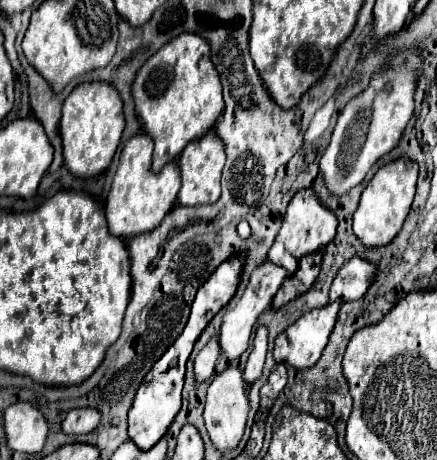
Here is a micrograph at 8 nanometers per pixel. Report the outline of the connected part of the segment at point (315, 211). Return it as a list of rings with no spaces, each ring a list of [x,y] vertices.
[[[300,190],[292,202],[288,204],[288,210],[286,210],[286,216],[282,220],[282,228],[268,252],[268,260],[272,264],[278,264],[282,268],[286,268],[288,274],[294,274],[296,272],[296,264],[300,262],[302,256],[306,254],[312,254],[316,250],[320,250],[324,244],[328,244],[336,234],[336,216],[334,212],[326,210],[318,198],[314,196],[312,190]]]

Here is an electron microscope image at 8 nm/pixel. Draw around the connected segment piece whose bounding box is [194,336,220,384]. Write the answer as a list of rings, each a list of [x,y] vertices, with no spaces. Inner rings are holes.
[[[216,336],[200,350],[200,354],[194,360],[194,378],[196,384],[206,382],[214,374],[214,364],[220,356],[220,348],[216,348]]]

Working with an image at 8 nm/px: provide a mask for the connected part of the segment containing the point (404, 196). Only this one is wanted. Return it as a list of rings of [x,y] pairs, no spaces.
[[[398,158],[382,166],[374,174],[374,178],[366,184],[360,196],[358,210],[354,212],[354,234],[366,248],[388,246],[400,232],[416,194],[416,178],[418,178],[418,164],[412,162],[410,158]]]

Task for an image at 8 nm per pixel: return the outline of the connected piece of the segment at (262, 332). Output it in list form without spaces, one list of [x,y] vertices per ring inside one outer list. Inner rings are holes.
[[[258,326],[256,336],[254,336],[252,352],[250,352],[246,368],[244,368],[244,382],[246,384],[252,384],[254,380],[260,378],[266,352],[268,352],[268,330],[266,330],[266,326]]]

